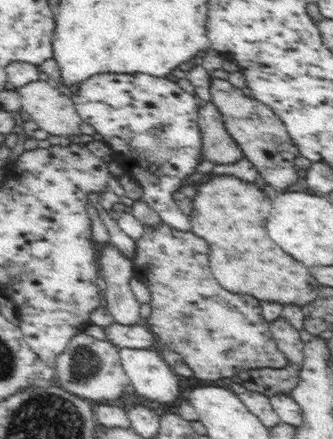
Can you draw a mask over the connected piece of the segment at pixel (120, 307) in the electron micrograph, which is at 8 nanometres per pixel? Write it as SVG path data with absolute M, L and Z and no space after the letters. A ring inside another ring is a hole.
M111 242L99 244L99 254L96 257L100 276L106 283L106 289L103 292L103 298L107 300L107 309L115 318L115 323L124 326L143 324L143 318L139 314L141 304L135 298L129 286L129 280L134 277L134 263L128 257L124 256Z

